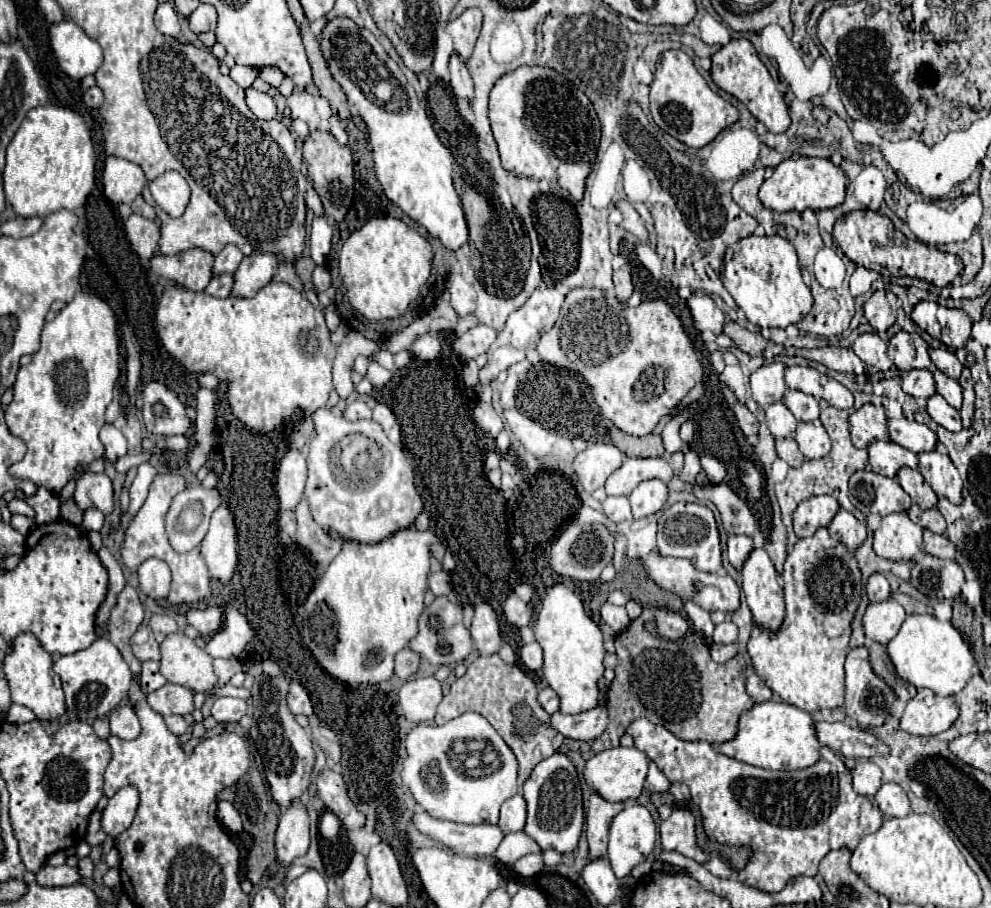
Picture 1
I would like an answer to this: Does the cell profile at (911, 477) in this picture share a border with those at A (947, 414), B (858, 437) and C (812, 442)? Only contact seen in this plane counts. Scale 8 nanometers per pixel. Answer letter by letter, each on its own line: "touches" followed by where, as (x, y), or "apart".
A: apart
B: apart
C: apart

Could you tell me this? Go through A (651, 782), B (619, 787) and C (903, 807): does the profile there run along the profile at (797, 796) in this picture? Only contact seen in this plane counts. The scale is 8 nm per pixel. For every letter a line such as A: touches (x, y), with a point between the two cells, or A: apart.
A: touches (660, 770)
B: touches (642, 751)
C: touches (878, 808)

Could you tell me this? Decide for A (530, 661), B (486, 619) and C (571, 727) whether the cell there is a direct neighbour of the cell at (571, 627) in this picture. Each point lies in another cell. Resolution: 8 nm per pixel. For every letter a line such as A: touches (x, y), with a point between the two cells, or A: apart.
A: touches (542, 653)
B: apart
C: touches (580, 712)

